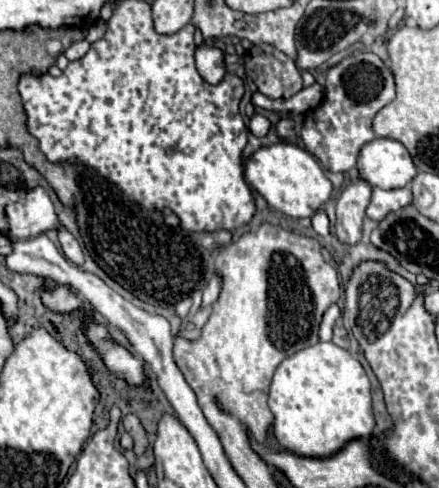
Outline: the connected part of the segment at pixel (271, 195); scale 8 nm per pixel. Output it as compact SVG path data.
M276 143L262 147L248 159L244 177L268 201L270 207L294 219L312 217L332 195L332 183L320 169L318 161L298 145Z

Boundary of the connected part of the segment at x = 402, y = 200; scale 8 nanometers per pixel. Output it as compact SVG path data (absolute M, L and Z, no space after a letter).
M408 187L402 189L372 189L372 199L368 203L368 217L374 221L382 221L388 213L394 213L412 203L412 193Z

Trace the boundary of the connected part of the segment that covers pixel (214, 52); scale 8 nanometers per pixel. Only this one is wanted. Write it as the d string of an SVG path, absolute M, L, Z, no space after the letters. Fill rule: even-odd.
M202 45L196 49L196 69L202 75L202 79L210 85L216 85L224 79L226 67L224 67L224 53L216 47Z

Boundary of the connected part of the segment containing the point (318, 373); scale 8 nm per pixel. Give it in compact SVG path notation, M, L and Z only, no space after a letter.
M332 341L300 349L276 367L268 407L274 415L276 441L302 457L330 457L348 441L370 437L374 429L368 375L346 349Z

